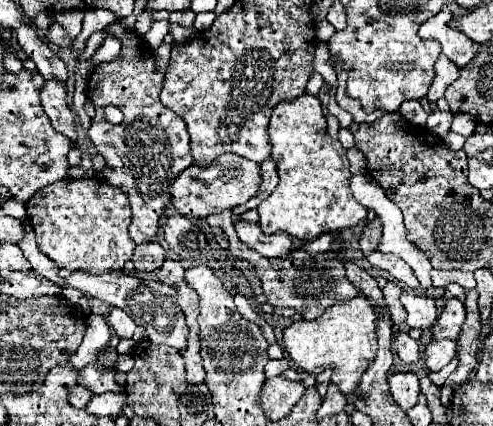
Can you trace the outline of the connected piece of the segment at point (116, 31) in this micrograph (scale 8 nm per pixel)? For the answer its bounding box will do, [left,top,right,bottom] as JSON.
[87,19,193,243]

